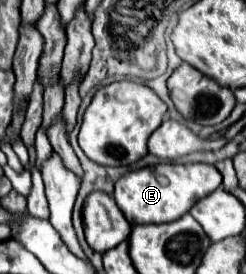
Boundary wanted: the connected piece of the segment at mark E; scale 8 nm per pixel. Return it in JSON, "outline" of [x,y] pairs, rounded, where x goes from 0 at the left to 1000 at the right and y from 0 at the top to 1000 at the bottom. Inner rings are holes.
{"outline":[[[650,595],[626,609],[585,609],[496,639],[463,675],[463,734],[528,821],[683,814],[732,799],[748,777],[772,770],[772,755],[805,726],[837,719],[894,675],[902,675],[894,624],[837,595],[764,595],[764,602]]]}

